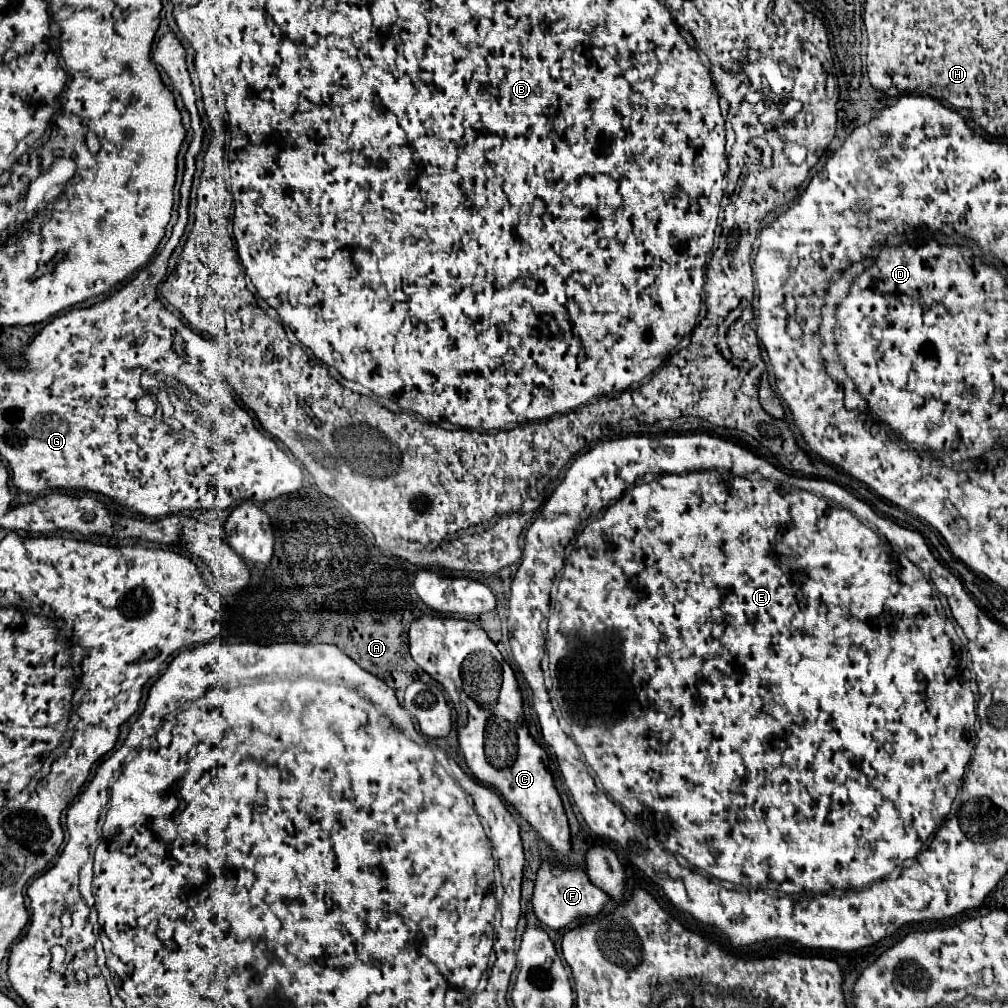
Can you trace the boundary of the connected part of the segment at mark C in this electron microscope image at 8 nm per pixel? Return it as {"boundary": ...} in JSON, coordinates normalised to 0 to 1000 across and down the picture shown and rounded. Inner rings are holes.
{"boundary":[[[420,610],[406,622],[406,644],[410,656],[445,688],[453,705],[455,741],[471,773],[495,785],[551,842],[551,848],[561,854],[566,842],[566,828],[545,752],[519,717],[517,686],[493,640],[469,616]]]}

